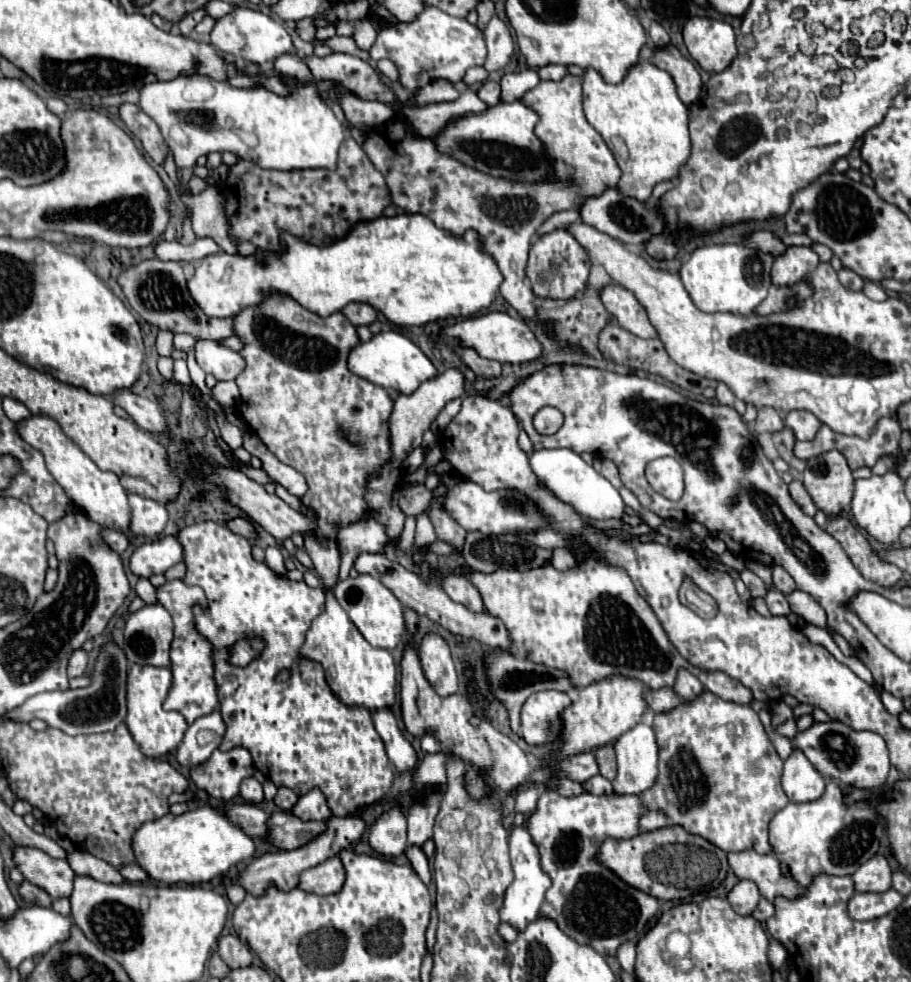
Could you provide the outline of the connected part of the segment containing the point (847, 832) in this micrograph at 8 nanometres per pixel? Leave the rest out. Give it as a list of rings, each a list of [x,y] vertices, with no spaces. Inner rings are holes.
[[[834,780],[826,784],[822,798],[804,804],[790,802],[770,822],[772,852],[778,862],[782,862],[790,870],[790,876],[802,886],[808,886],[812,882],[812,876],[808,876],[806,872],[806,860],[810,854],[820,854],[824,874],[852,876],[860,864],[864,864],[878,852],[882,840],[886,840],[884,820],[880,820],[876,810],[864,802],[846,806],[842,800],[840,784]]]

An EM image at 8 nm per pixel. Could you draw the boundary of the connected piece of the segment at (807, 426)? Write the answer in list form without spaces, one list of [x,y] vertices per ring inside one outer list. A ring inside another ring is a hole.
[[[792,410],[786,416],[786,424],[796,434],[796,440],[814,440],[814,434],[818,434],[818,426],[822,426],[822,422],[806,410]]]

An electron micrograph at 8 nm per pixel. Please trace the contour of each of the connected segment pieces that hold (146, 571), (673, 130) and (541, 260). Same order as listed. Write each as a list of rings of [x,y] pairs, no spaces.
[[[166,536],[158,542],[138,546],[130,556],[130,570],[138,578],[150,578],[164,574],[170,566],[182,560],[182,546],[174,536]]]
[[[650,62],[632,66],[620,84],[608,84],[588,68],[584,72],[584,112],[622,168],[618,188],[640,202],[652,196],[658,182],[678,178],[690,158],[690,110],[678,98],[672,76]]]
[[[554,230],[550,234],[544,234],[530,248],[526,276],[532,282],[532,290],[538,298],[548,298],[548,300],[576,298],[578,292],[586,288],[588,272],[590,272],[588,254],[568,230]]]

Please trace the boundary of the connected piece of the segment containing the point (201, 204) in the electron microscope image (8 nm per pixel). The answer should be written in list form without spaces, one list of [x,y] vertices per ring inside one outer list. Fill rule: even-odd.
[[[212,186],[198,196],[188,196],[186,206],[192,210],[192,228],[196,236],[214,238],[228,254],[236,254],[236,246],[228,238],[228,222],[224,214],[224,196]]]

